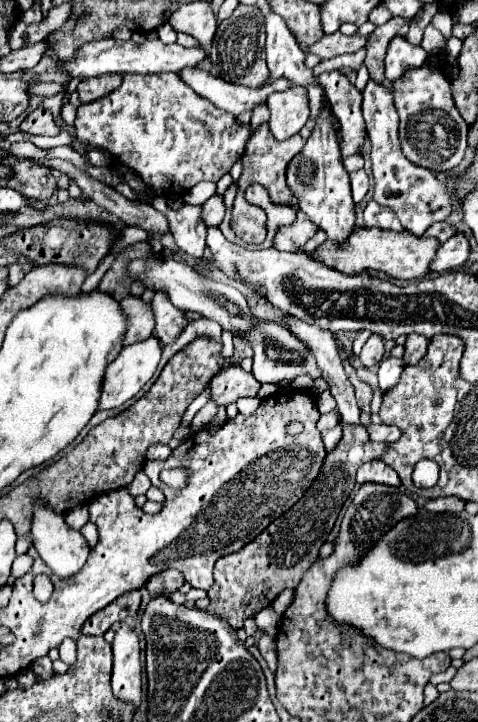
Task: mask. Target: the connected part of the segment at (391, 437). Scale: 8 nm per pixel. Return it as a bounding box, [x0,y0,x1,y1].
[368,424,402,442]

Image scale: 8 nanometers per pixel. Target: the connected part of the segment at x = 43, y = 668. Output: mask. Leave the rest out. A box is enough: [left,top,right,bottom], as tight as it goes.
[32,656,54,680]

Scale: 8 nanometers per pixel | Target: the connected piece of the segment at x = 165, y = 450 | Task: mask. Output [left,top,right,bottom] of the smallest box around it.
[146,444,170,460]

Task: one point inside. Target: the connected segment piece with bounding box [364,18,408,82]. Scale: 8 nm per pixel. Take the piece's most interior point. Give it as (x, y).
(378, 41)

